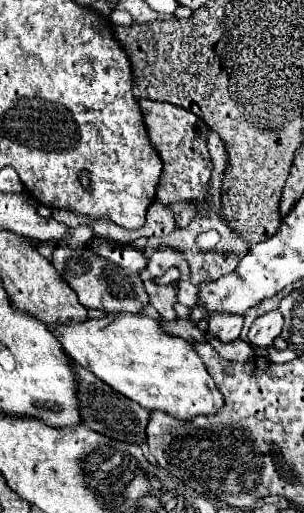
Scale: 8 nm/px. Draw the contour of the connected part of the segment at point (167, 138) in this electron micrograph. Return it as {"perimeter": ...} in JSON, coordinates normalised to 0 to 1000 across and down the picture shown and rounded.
{"perimeter":[[[470,193],[457,197],[457,205],[477,228],[490,271],[536,314],[536,337],[516,361],[516,388],[536,400],[582,400],[615,392],[648,392],[655,400],[668,400],[668,392],[688,384],[681,361],[694,349],[694,310],[674,283],[674,263],[688,255],[681,244],[641,220],[563,201]]]}

